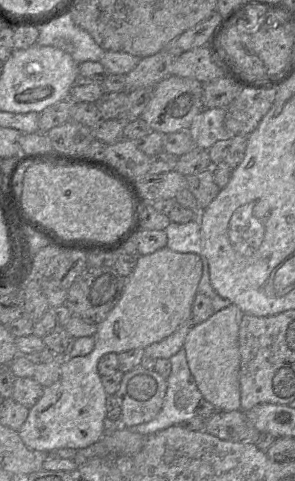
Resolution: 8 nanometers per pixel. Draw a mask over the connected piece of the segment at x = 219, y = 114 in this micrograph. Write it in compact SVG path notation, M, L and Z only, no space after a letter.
M204 108L189 128L189 133L191 134L195 145L202 149L209 150L215 142L234 136L228 133L225 127L225 119L226 108Z

